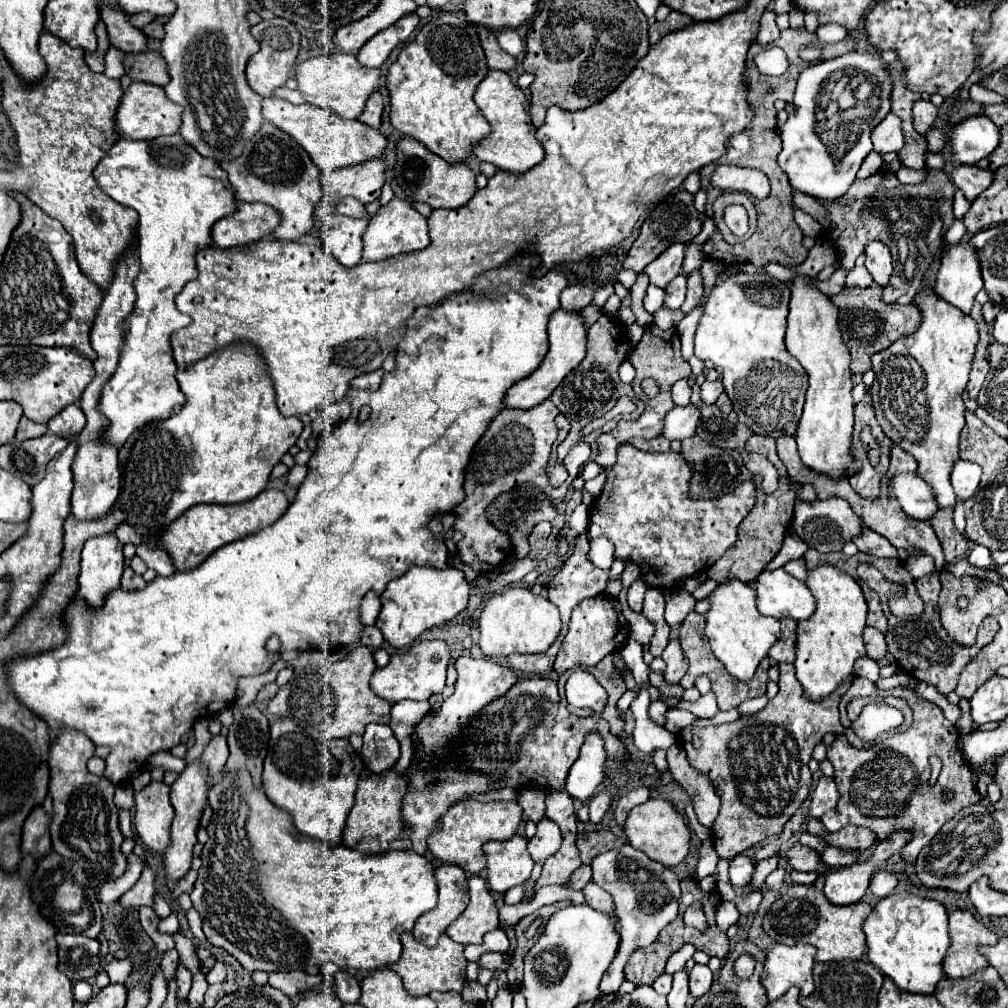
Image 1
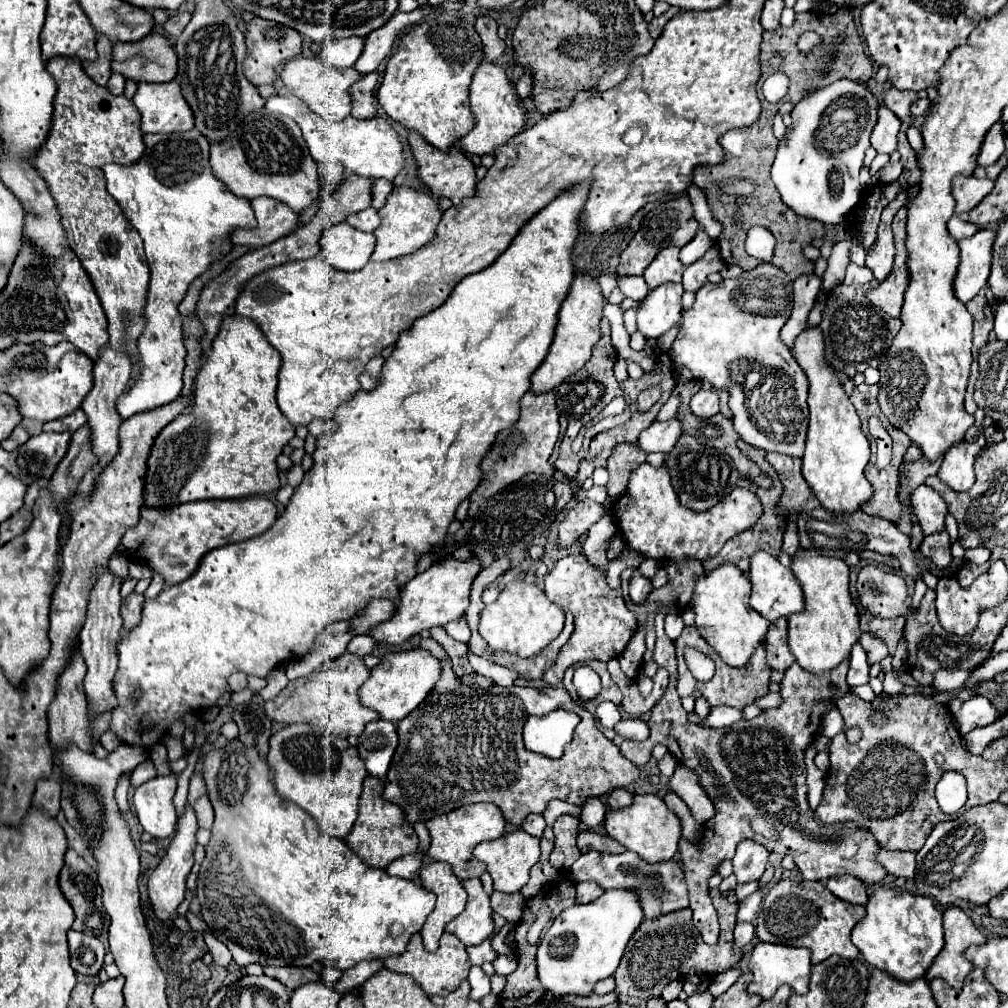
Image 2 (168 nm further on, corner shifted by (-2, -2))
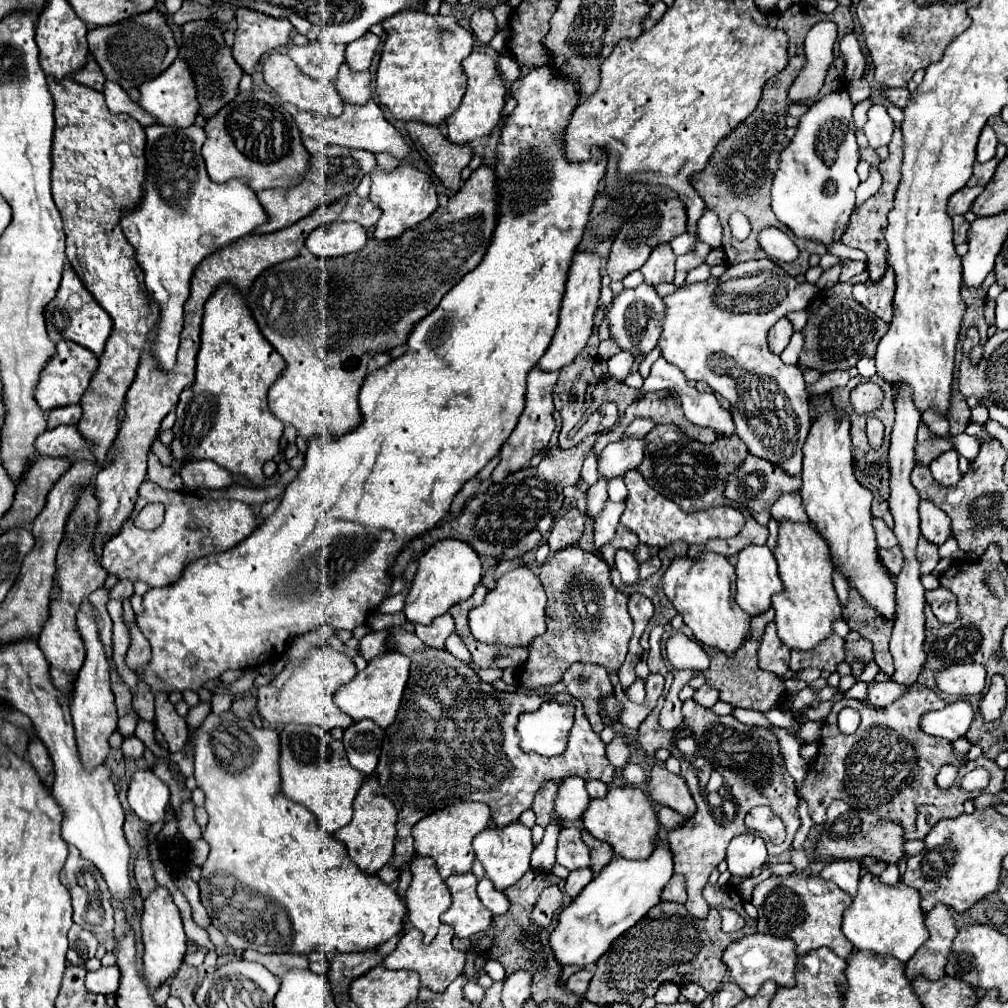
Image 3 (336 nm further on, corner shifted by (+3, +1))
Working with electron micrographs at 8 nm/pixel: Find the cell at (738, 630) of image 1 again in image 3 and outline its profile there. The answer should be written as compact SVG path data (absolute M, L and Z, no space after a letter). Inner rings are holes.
M702 553L696 559L676 557L660 579L664 595L684 617L684 623L692 629L696 641L724 653L734 653L744 643L750 627L750 615L742 609L738 611L732 601L732 581L734 565L728 557L720 557L718 553Z

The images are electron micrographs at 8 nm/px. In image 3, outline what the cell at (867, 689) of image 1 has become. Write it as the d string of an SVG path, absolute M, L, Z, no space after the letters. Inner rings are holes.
M910 685L902 697L884 709L874 709L856 699L836 701L830 715L822 723L822 737L818 745L818 757L810 763L806 779L798 791L800 799L808 803L808 813L814 825L826 821L826 809L832 799L842 799L846 803L858 803L858 807L872 811L880 819L890 819L902 825L904 839L924 839L932 825L940 819L956 817L964 813L964 801L974 799L980 793L998 793L1004 785L1004 769L994 761L980 755L976 761L960 761L952 753L952 743L940 737L930 737L920 731L920 717L928 711L944 709L946 703L934 691L924 685ZM844 707L854 707L862 711L862 723L852 735L844 735L838 729L838 713ZM942 765L958 767L958 781L972 769L984 767L990 773L990 783L982 791L960 791L958 785L950 789L940 789L936 785L936 775Z

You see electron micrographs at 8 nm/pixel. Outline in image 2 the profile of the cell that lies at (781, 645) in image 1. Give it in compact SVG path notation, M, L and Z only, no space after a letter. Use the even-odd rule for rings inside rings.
M779 618L771 624L767 634L767 662L771 668L785 672L795 658L789 652L787 644L787 618Z

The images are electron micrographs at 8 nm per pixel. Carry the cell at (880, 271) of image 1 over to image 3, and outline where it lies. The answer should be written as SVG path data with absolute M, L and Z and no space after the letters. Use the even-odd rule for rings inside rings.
M896 127L894 135L892 135L892 141L888 143L888 159L884 159L880 163L880 173L882 173L882 187L878 189L876 195L872 195L868 201L864 201L860 207L854 209L852 213L852 219L850 219L850 227L848 231L844 233L842 237L842 243L848 245L848 247L854 247L854 249L860 249L866 253L868 257L868 273L870 273L870 279L872 281L880 281L882 275L886 273L888 269L888 263L886 263L886 239L884 239L884 231L886 231L886 215L888 211L892 209L892 203L894 203L894 191L898 187L898 181L900 181L900 163L902 163L902 133L900 129Z

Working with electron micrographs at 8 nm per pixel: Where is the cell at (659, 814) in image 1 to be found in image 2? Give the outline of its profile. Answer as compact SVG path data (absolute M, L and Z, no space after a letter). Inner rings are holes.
M637 794L629 808L607 812L605 828L611 838L621 842L627 850L637 852L649 864L671 860L677 854L681 840L681 820L655 794Z

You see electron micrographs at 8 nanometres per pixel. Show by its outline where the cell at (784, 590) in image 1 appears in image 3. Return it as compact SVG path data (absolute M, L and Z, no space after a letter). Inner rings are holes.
M748 545L736 555L736 603L750 615L760 615L770 609L774 593L782 591L776 559L772 551Z

